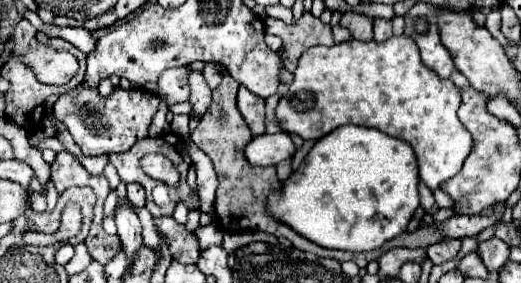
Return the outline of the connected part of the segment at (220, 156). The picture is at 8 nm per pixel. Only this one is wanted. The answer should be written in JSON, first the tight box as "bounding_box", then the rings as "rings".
{"bounding_box":[190,75,442,267],"rings":[[[224,75],[222,83],[212,91],[212,105],[204,113],[200,125],[190,133],[192,143],[196,143],[214,163],[214,169],[216,169],[216,175],[218,175],[218,191],[216,191],[214,211],[216,211],[216,219],[220,221],[220,225],[226,231],[264,231],[264,233],[272,233],[276,237],[290,239],[294,243],[294,247],[300,249],[300,251],[308,251],[308,253],[314,253],[318,257],[330,257],[330,259],[336,259],[336,261],[354,261],[360,267],[366,267],[368,261],[372,261],[372,259],[380,259],[380,255],[388,249],[394,249],[394,247],[410,247],[410,249],[422,247],[422,249],[426,249],[428,245],[442,239],[442,235],[438,231],[428,229],[428,227],[420,227],[412,233],[402,233],[400,237],[386,241],[380,249],[374,249],[370,253],[348,253],[348,251],[334,251],[334,249],[318,247],[318,245],[310,243],[308,239],[300,237],[298,233],[292,233],[290,227],[266,217],[266,211],[264,211],[266,197],[272,189],[280,189],[280,181],[276,177],[276,167],[252,167],[242,153],[244,145],[252,139],[252,133],[250,133],[250,129],[248,129],[246,121],[242,119],[238,105],[236,105],[238,85],[240,83],[236,79]]]}

